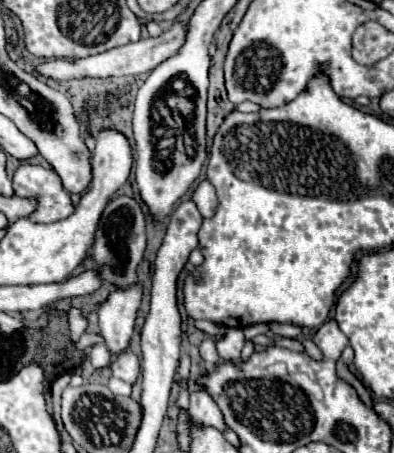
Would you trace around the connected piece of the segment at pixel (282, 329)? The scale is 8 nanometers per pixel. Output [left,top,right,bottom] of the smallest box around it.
[268,322,302,338]

